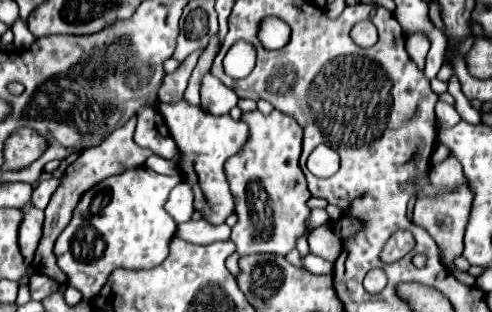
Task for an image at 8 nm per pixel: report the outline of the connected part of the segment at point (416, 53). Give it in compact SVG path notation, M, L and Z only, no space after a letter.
M418 31L418 33L412 33L406 37L406 51L410 55L410 59L420 67L424 69L424 59L426 59L426 53L430 49L430 39L426 37L426 33Z

